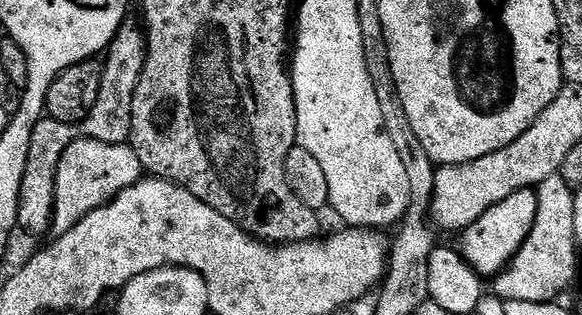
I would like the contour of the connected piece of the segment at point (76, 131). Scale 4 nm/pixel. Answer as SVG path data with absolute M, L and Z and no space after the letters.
M127 17L120 25L115 39L106 50L102 87L96 105L84 121L77 125L59 123L50 117L43 117L33 128L31 152L24 172L23 187L20 191L18 228L33 235L47 233L52 228L54 179L57 174L58 160L65 154L67 147L83 137L97 142L126 144L130 139L131 119L133 118L133 101L138 89L139 79L146 67L148 37L140 22Z

